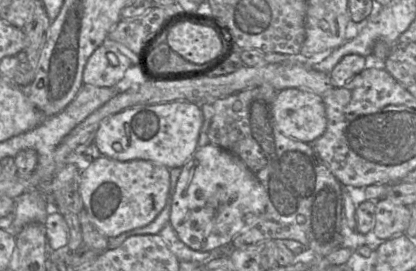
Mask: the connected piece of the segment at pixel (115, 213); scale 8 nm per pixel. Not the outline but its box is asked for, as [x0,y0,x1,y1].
[79,156,170,237]

